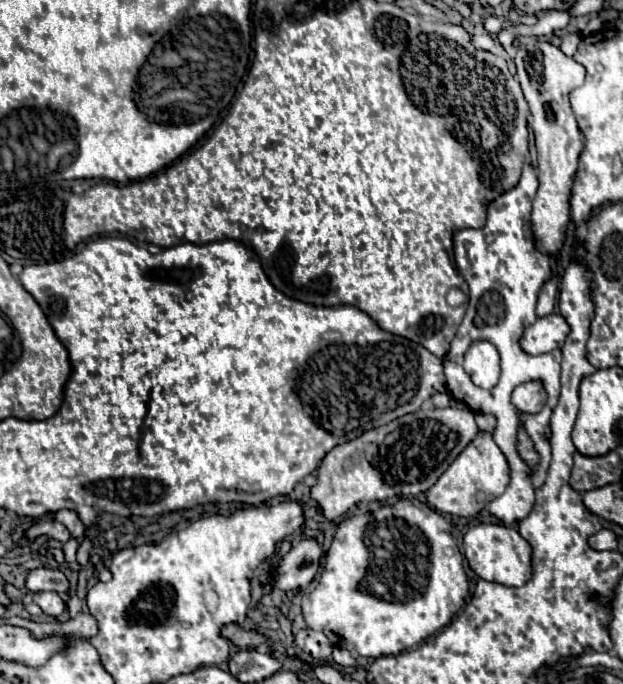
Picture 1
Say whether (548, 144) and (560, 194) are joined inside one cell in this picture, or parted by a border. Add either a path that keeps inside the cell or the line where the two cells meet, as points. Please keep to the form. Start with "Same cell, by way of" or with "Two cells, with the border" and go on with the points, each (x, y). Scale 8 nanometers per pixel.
Same cell, by way of (557, 168)

